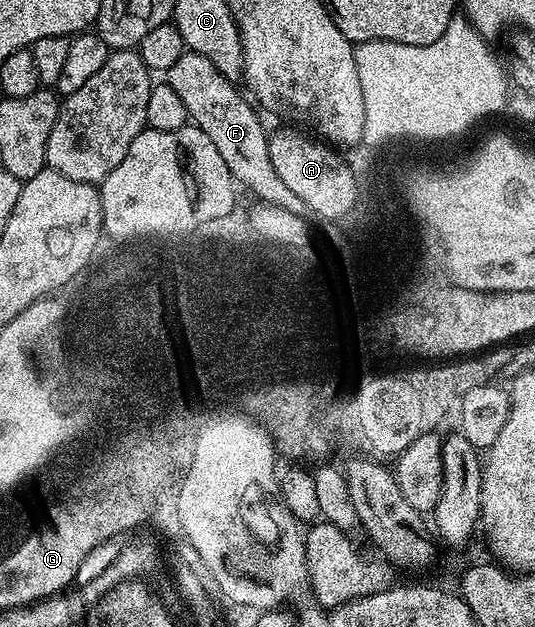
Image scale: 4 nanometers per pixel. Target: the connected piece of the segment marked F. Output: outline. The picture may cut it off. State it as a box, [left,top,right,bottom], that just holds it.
[165,51,308,215]

